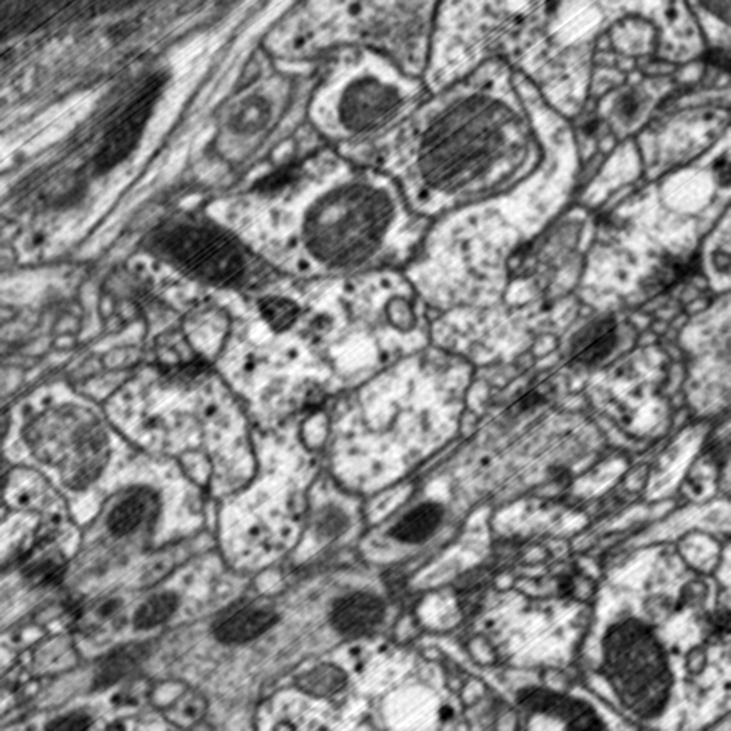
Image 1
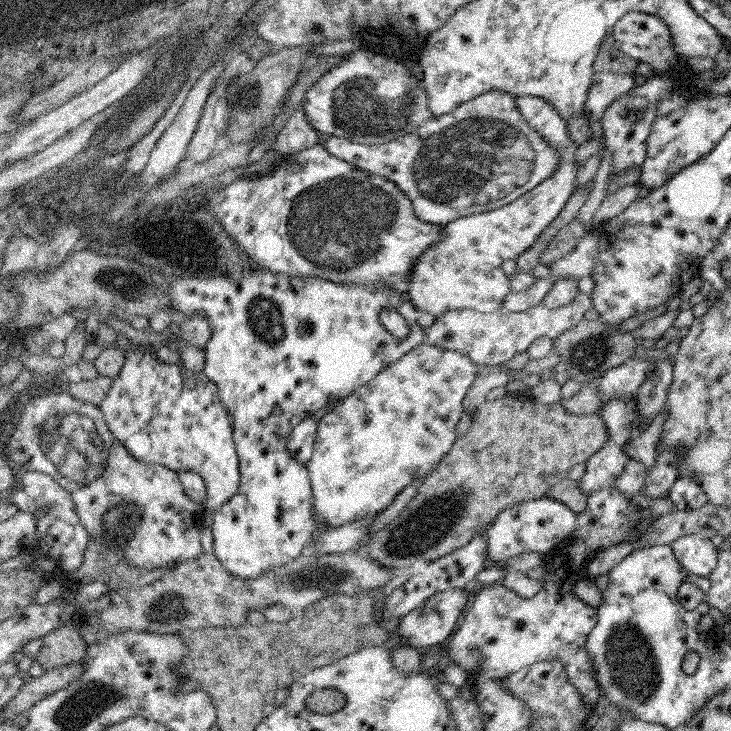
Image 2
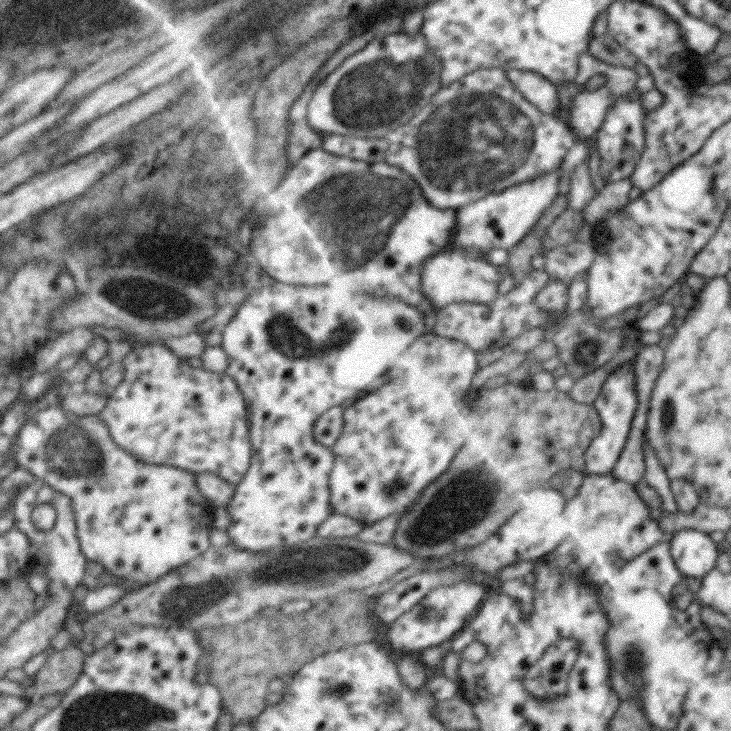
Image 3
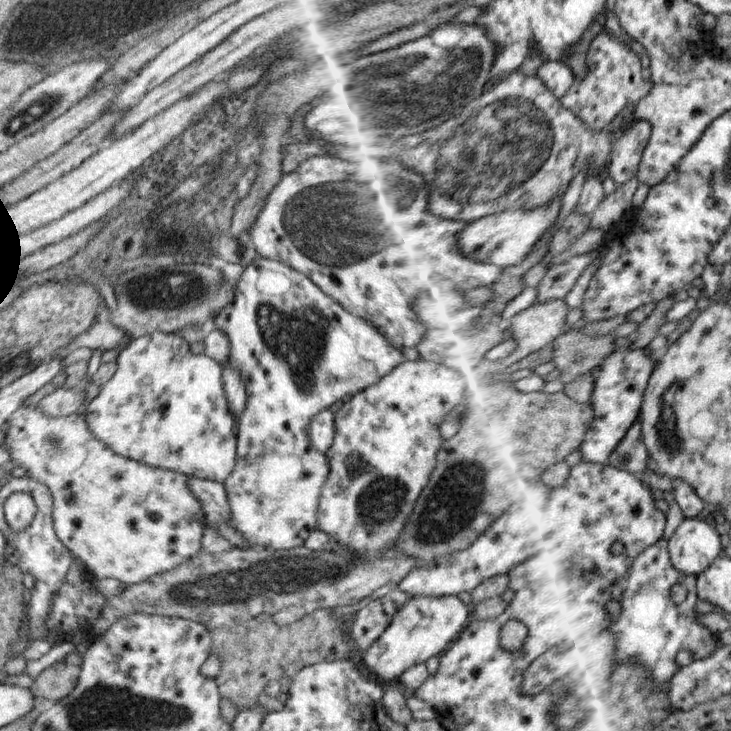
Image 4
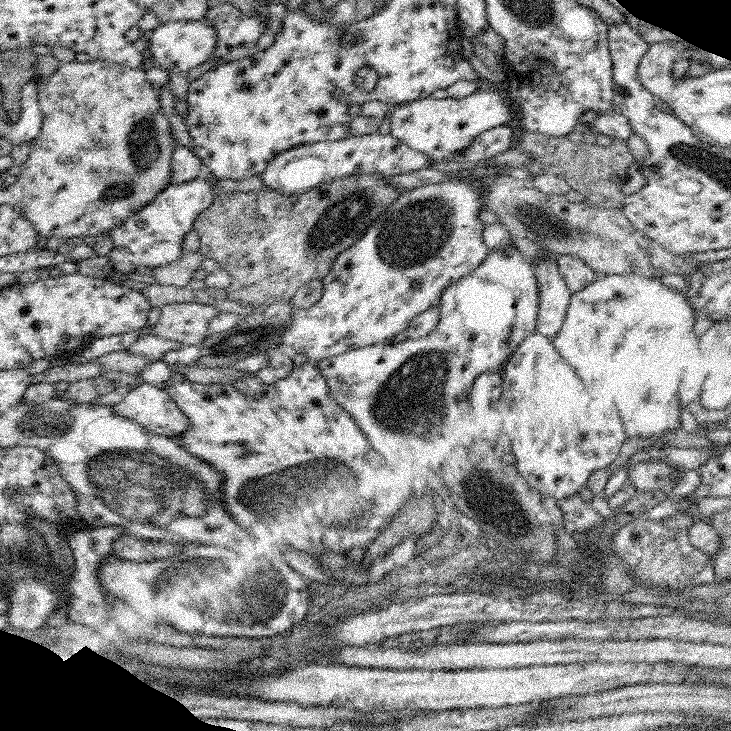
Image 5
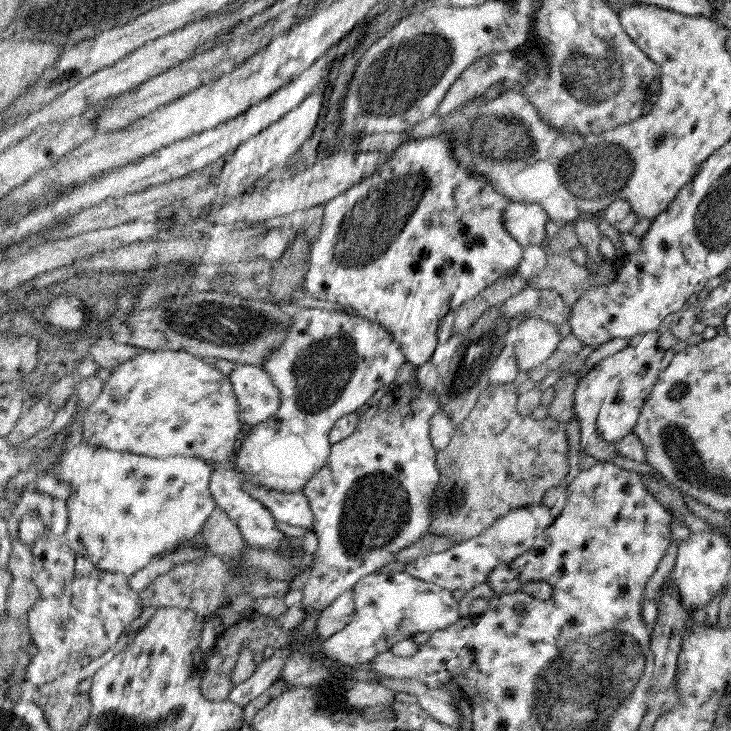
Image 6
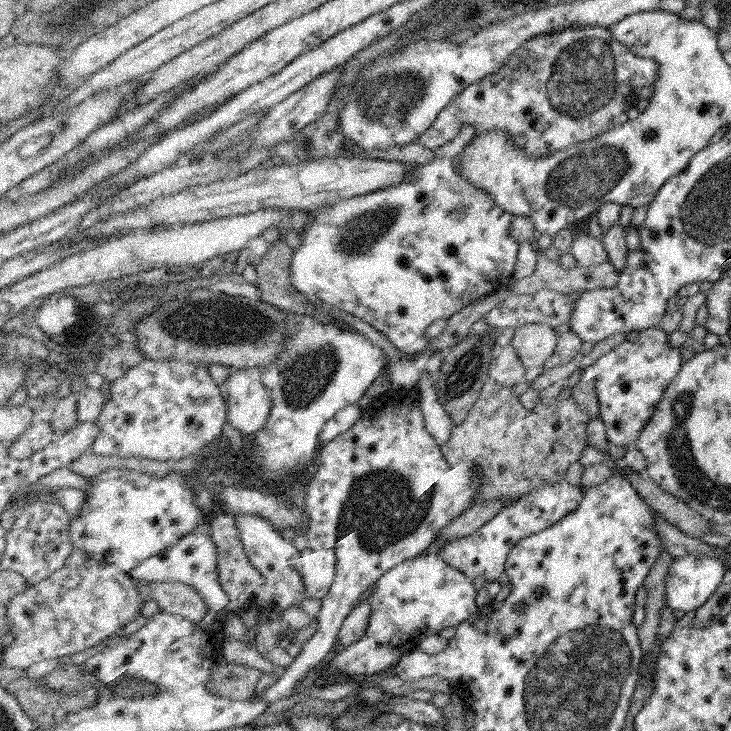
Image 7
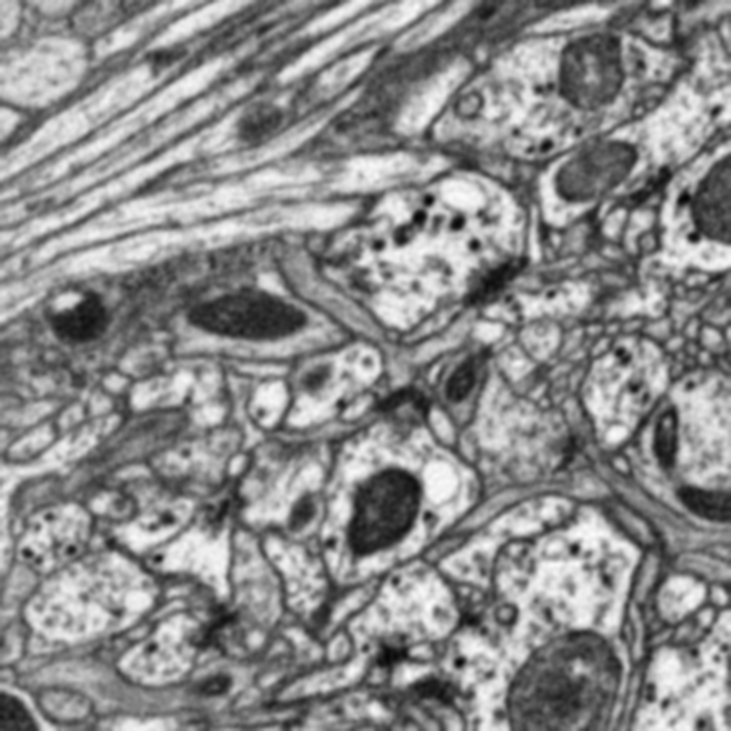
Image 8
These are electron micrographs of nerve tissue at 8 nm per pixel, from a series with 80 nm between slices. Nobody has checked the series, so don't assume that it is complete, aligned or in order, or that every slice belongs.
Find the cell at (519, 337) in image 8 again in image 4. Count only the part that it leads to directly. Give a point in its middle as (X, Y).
(536, 327)

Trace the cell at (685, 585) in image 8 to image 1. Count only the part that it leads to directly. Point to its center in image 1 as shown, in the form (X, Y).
(699, 551)

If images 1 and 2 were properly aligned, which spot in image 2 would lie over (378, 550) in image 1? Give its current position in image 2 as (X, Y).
(373, 565)

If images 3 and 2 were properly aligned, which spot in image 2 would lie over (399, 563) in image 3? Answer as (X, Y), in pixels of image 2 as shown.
(391, 570)

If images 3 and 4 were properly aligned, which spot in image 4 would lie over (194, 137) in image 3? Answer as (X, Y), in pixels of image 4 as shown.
(187, 134)

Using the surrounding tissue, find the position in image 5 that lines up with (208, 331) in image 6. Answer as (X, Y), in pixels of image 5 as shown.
(495, 486)

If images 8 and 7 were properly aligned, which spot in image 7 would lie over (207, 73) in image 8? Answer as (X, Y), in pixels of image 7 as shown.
(197, 81)

